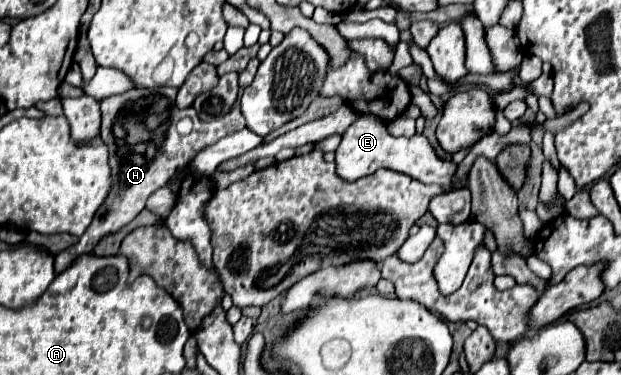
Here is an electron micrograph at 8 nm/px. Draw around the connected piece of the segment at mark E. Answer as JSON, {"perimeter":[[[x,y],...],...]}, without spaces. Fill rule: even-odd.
{"perimeter":[[[366,114],[366,116],[360,116],[342,134],[342,142],[336,150],[336,168],[338,168],[338,174],[348,182],[368,176],[376,172],[378,168],[388,168],[388,170],[406,174],[410,178],[416,178],[424,184],[442,186],[442,190],[448,192],[456,188],[454,170],[458,168],[458,164],[452,160],[440,158],[424,134],[414,134],[410,138],[406,136],[396,138],[386,130],[384,122],[378,122],[378,118],[372,118],[372,114]]]}

